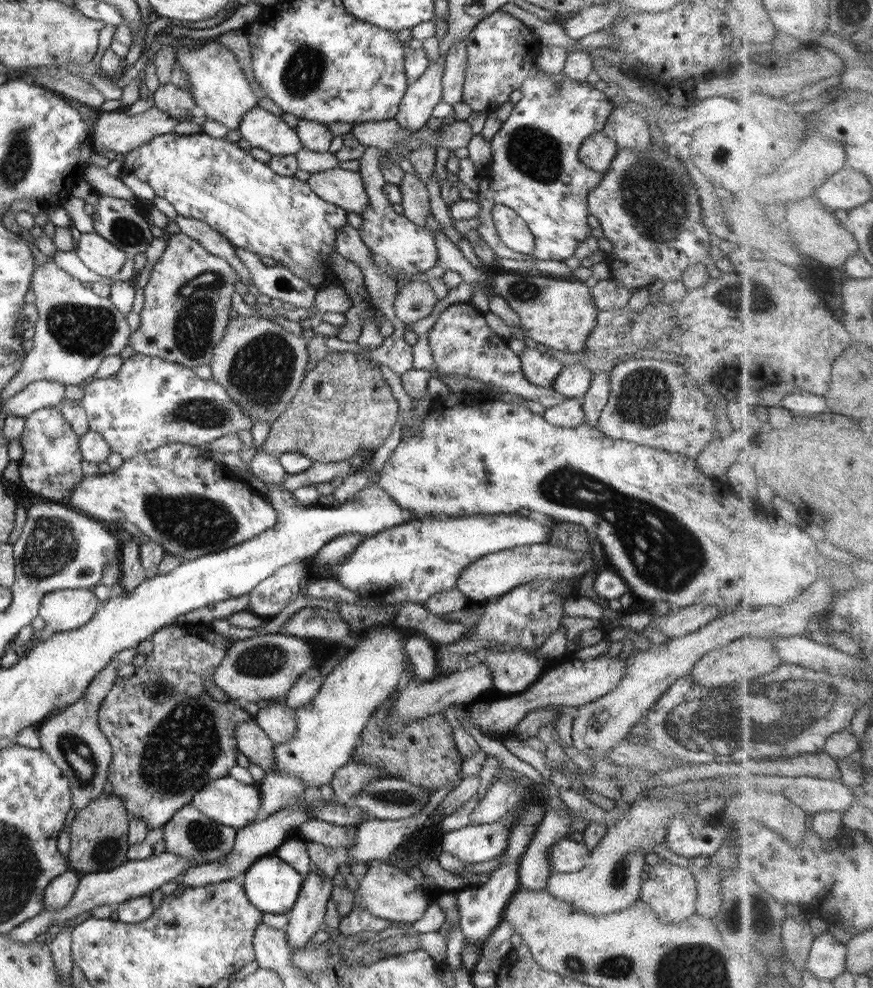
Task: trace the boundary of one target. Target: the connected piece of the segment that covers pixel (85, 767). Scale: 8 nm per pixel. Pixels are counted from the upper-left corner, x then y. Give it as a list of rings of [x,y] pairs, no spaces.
[[[136,648],[118,652],[106,664],[106,668],[100,670],[97,676],[92,679],[80,699],[36,725],[41,749],[51,756],[54,764],[57,764],[58,768],[61,768],[61,772],[68,778],[73,806],[77,810],[84,808],[91,800],[104,793],[104,784],[107,782],[113,748],[100,728],[99,706],[118,678],[118,667],[132,663],[136,655]]]

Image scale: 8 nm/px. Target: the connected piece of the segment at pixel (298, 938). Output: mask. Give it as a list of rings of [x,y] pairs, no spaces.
[[[316,869],[305,877],[304,884],[300,890],[296,904],[286,914],[289,918],[286,931],[286,938],[288,946],[295,953],[297,950],[302,950],[308,944],[312,937],[324,927],[324,917],[327,911],[327,903],[331,899],[331,892],[333,890],[332,879],[322,878]]]

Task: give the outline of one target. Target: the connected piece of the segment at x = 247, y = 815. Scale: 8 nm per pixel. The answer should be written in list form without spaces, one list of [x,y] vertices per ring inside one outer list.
[[[228,775],[211,780],[204,787],[198,789],[190,803],[210,820],[239,829],[259,819],[261,798],[257,785],[244,784]]]

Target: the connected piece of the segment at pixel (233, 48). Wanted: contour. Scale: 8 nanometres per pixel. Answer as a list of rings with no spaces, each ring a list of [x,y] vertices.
[[[240,27],[228,32],[222,33],[215,39],[210,39],[210,41],[217,41],[222,46],[226,46],[238,60],[240,64],[240,69],[244,73],[244,76],[248,80],[252,91],[257,97],[257,100],[262,98],[264,95],[263,88],[256,82],[253,73],[253,65],[250,54],[250,44],[248,39],[248,34],[246,28]]]

